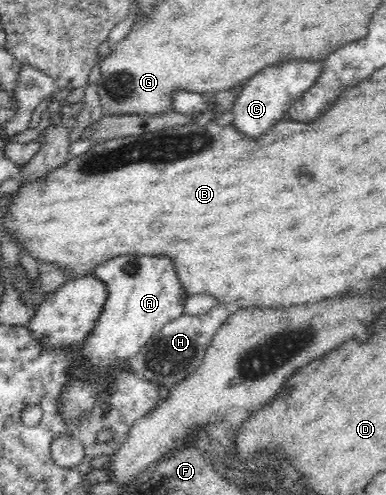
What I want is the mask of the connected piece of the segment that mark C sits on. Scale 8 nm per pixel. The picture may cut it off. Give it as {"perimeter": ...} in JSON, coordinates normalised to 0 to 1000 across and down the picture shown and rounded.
{"perimeter":[[[746,121],[725,133],[705,133],[684,145],[674,143],[663,154],[630,166],[627,186],[606,204],[585,244],[642,279],[684,275],[715,248],[744,240],[741,232],[756,206],[819,166],[834,131],[834,121],[777,121],[777,125]]]}

